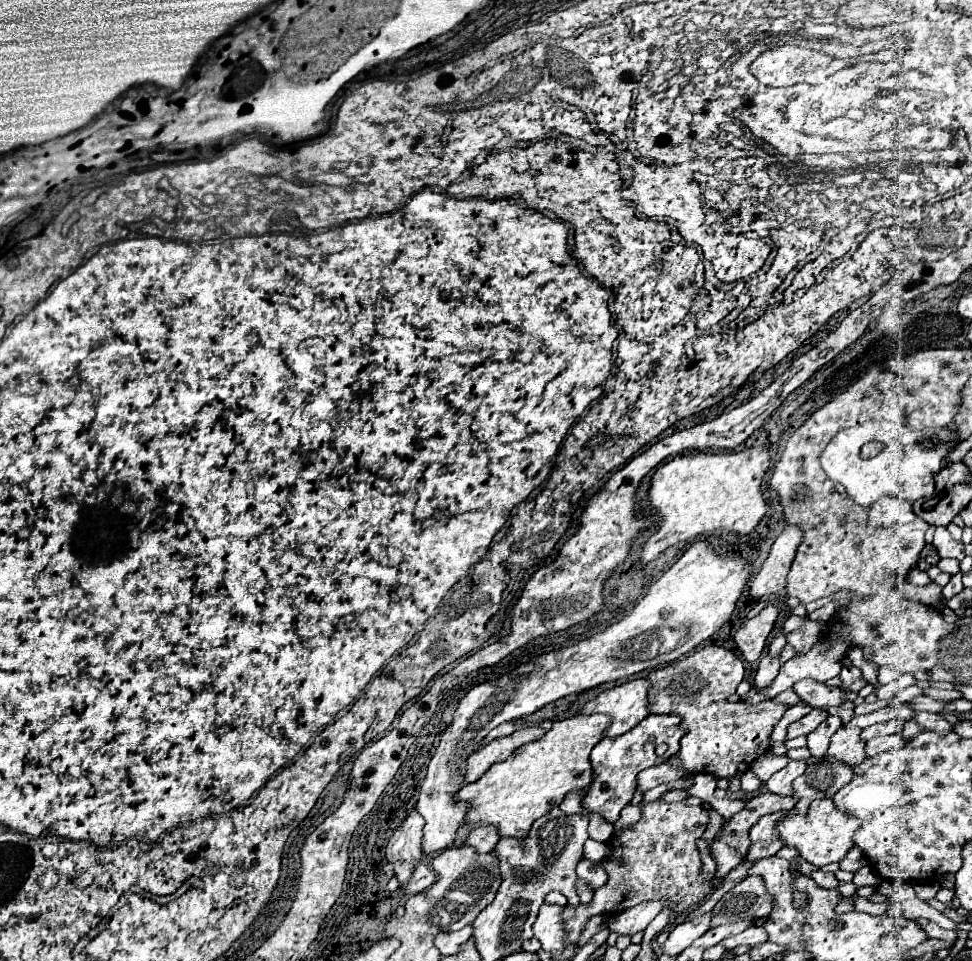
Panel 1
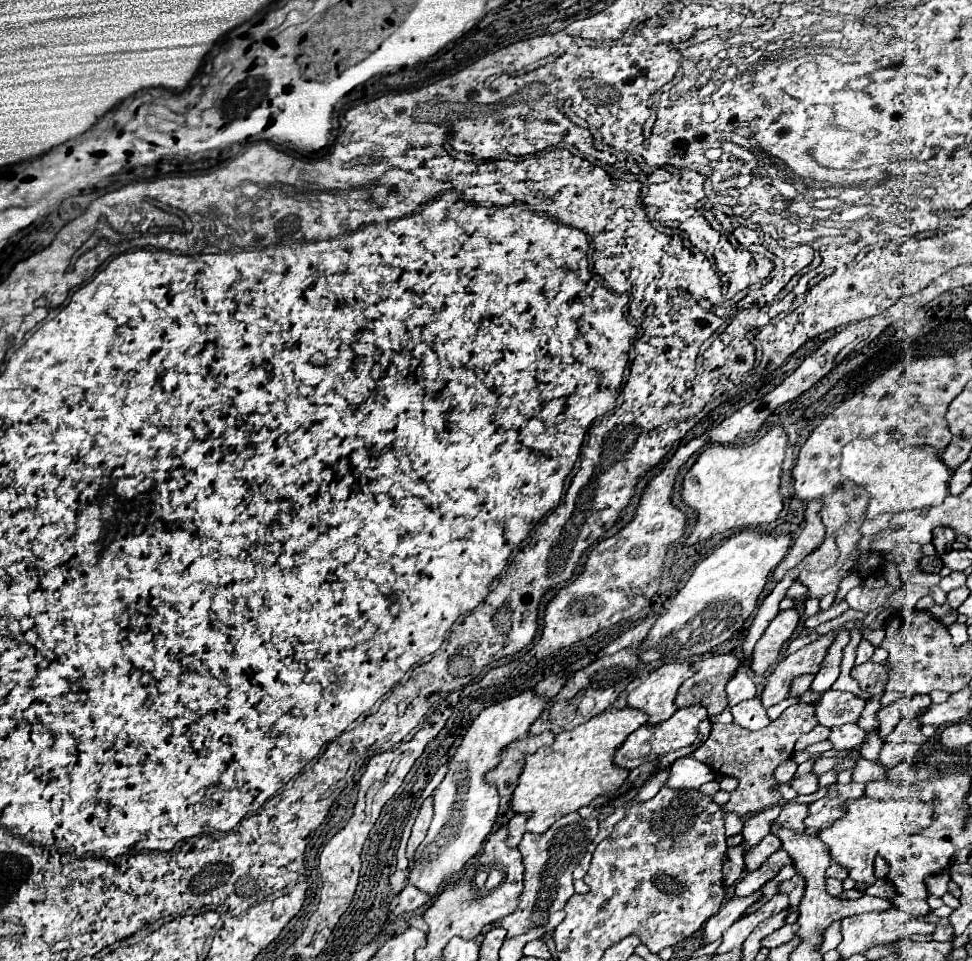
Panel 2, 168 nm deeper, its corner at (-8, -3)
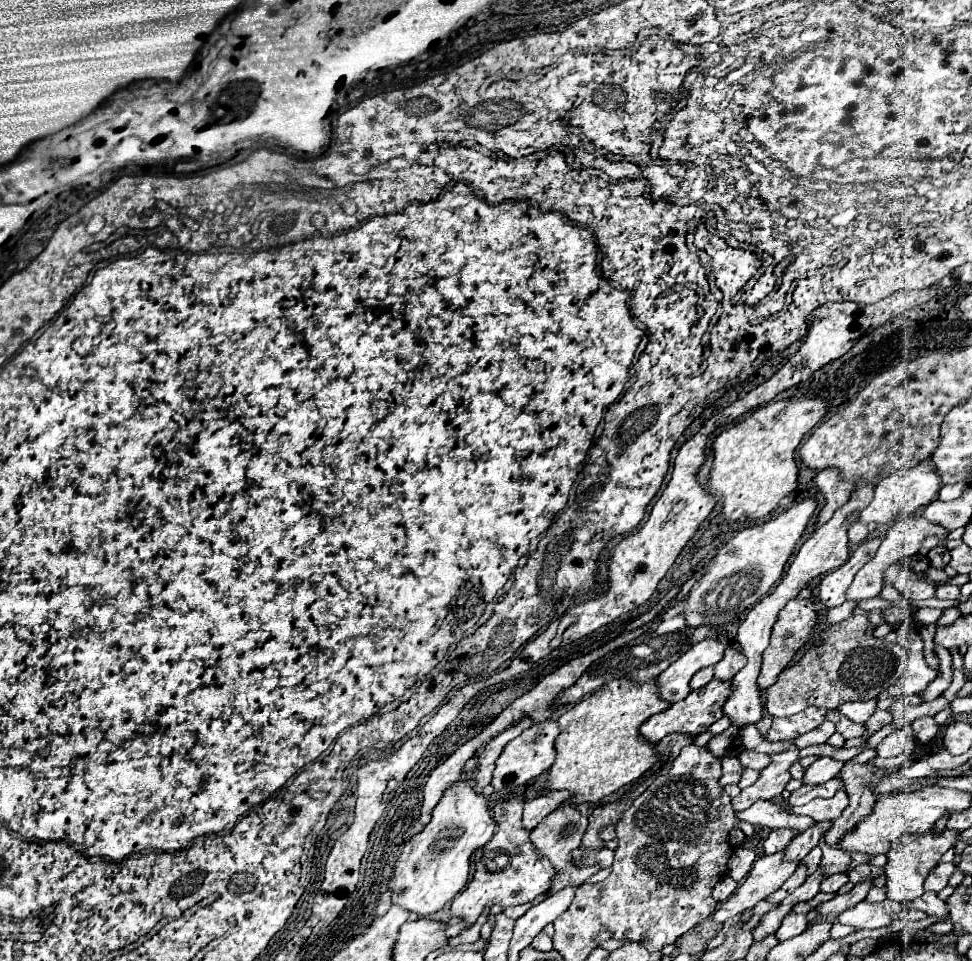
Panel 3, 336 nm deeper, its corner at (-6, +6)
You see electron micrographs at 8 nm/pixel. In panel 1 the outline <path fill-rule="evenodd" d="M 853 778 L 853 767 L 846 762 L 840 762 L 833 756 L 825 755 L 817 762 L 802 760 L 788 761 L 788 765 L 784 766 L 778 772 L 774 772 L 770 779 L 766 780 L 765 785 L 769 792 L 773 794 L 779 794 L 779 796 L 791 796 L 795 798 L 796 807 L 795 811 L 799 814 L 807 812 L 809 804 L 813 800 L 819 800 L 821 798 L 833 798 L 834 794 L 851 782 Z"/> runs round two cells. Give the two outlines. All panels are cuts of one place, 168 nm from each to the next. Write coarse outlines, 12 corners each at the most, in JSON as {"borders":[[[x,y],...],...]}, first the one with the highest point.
{"borders":[[[833,756],[809,761],[793,781],[795,811],[833,798],[853,767]],[[792,760],[774,772],[769,792],[791,796],[793,781],[806,771],[806,761]]]}

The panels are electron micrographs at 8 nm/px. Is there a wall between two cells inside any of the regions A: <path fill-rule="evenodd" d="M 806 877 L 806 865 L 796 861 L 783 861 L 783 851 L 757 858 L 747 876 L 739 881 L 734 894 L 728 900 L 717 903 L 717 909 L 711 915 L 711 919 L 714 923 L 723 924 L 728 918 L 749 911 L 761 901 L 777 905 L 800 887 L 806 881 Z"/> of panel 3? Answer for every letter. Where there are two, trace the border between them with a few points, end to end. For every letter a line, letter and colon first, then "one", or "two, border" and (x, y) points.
A: two, border (799, 864), (781, 886), (765, 900)

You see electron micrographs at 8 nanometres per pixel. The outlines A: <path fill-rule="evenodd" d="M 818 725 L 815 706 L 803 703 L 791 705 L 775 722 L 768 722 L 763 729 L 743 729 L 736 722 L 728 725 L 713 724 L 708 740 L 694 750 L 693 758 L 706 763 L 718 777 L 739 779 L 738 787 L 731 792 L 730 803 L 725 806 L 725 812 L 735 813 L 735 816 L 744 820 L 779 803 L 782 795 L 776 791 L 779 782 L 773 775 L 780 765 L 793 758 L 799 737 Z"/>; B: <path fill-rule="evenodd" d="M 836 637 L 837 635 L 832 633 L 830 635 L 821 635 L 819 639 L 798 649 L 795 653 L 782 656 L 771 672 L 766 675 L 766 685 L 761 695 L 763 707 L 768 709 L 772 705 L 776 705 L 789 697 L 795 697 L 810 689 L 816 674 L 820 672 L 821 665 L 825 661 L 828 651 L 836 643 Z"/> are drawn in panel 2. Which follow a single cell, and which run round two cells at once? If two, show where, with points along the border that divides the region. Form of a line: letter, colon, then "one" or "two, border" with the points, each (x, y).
A: one
B: two, border (814, 676), (812, 674), (801, 674), (798, 676), (790, 684), (790, 692), (794, 696)

